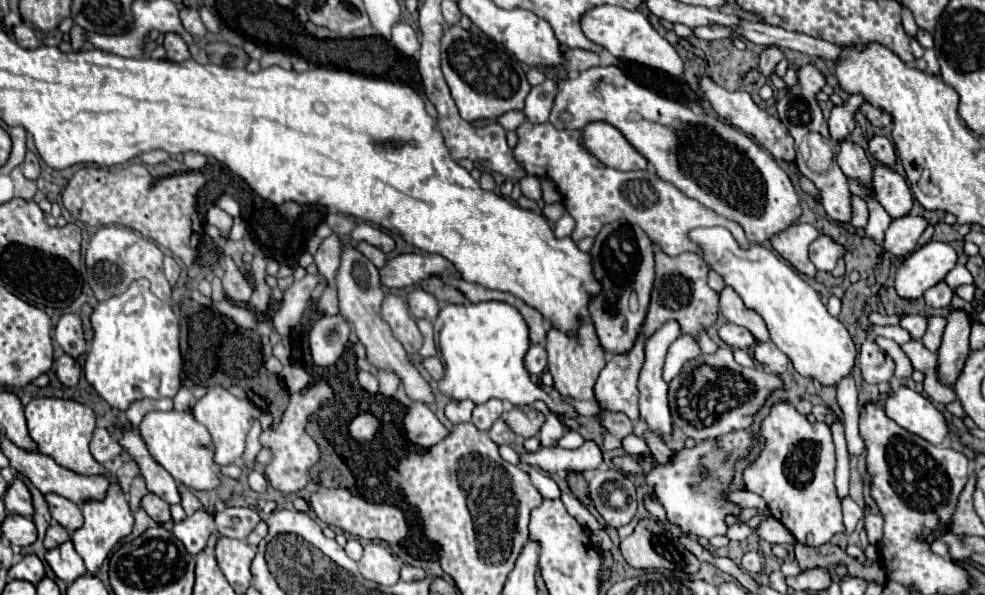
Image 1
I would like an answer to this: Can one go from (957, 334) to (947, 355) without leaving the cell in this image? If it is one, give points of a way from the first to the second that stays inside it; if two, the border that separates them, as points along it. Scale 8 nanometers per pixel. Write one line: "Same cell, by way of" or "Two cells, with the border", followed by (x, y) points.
Same cell, by way of (951, 345)

